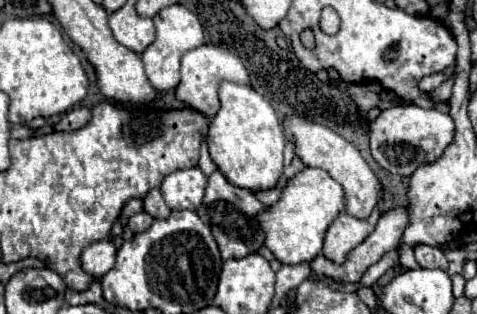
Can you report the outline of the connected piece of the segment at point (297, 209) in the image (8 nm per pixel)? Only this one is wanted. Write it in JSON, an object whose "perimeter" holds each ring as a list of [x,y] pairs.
{"perimeter":[[[305,167],[301,173],[289,179],[281,199],[269,211],[261,213],[257,221],[265,229],[267,235],[265,245],[271,249],[271,253],[281,263],[297,265],[297,263],[313,261],[321,253],[325,231],[341,211],[345,211],[343,187],[335,179],[331,179],[327,171]]]}

